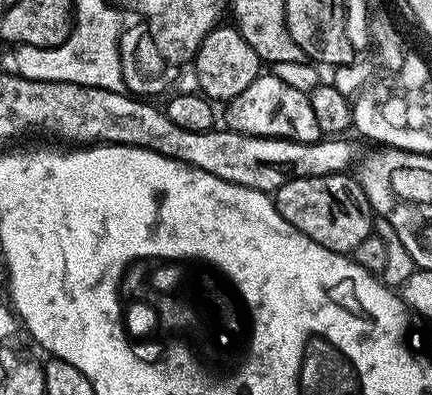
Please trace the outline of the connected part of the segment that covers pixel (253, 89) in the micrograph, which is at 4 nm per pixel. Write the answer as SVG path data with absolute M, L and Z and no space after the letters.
M261 72L243 92L229 100L224 108L224 125L228 129L238 130L240 134L254 134L257 138L288 138L290 142L319 142L323 137L319 124L315 121L315 111L311 108L308 93L267 72Z

